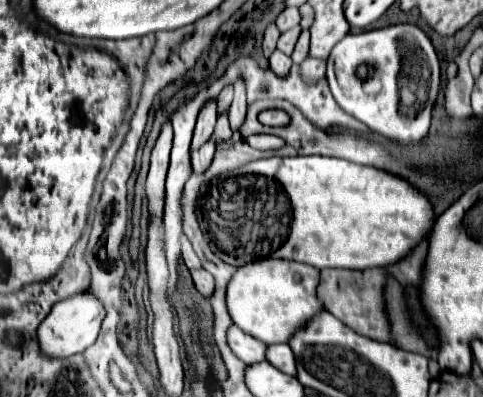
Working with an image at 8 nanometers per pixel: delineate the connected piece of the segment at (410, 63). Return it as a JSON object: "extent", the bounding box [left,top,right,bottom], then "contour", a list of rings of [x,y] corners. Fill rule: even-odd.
{"extent":[327,23,441,143],"contour":[[[399,23],[341,39],[329,55],[327,81],[343,111],[383,137],[413,143],[421,141],[429,133],[433,103],[437,101],[441,87],[441,63],[423,29],[413,23]],[[363,63],[371,67],[367,79],[379,79],[377,93],[365,91],[355,75],[357,67]]]}

